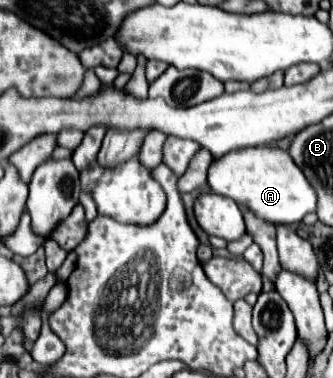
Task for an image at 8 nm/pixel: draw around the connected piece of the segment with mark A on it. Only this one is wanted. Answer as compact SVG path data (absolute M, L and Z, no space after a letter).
M279 146L241 148L215 158L209 166L207 182L215 194L235 200L241 210L249 210L267 222L301 222L301 218L315 212L317 206L317 196L311 184L307 184L307 178L299 172L299 166L291 160L289 152Z

